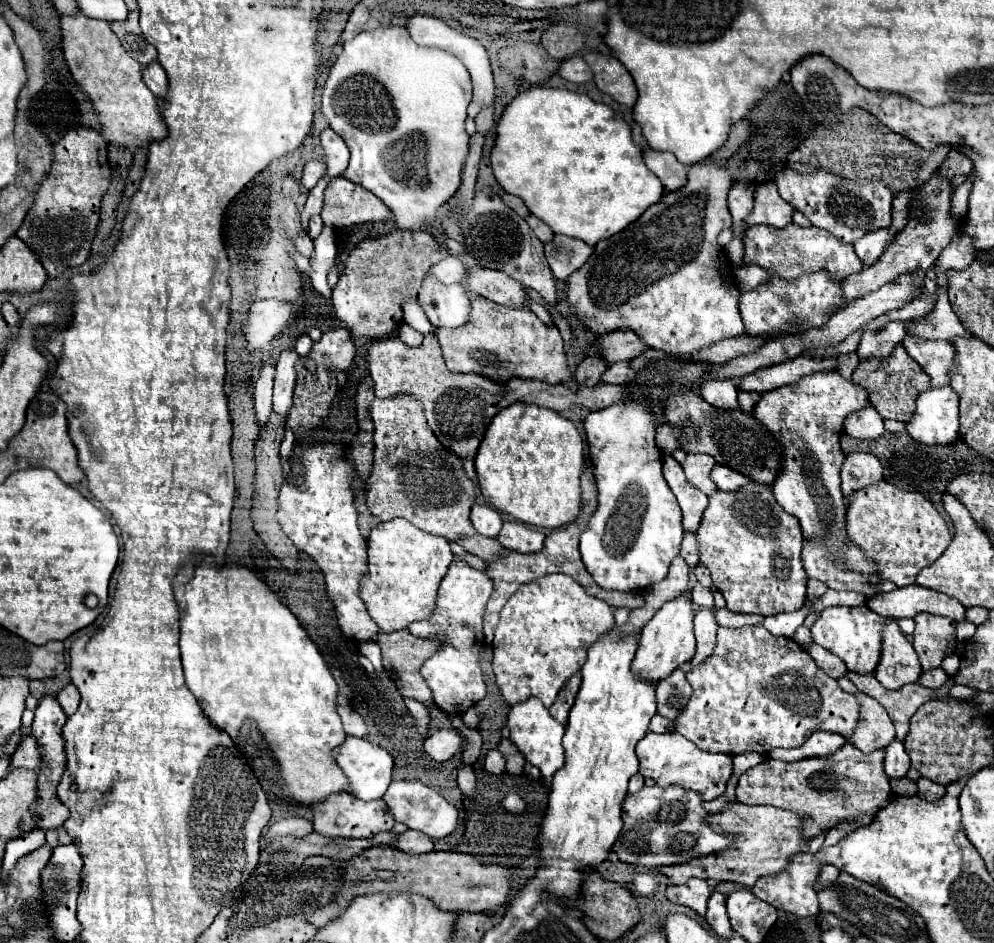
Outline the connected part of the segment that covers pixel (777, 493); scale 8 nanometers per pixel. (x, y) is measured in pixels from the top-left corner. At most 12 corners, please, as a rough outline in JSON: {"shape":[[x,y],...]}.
{"shape":[[838,370],[762,394],[784,448],[772,492],[804,540],[870,586],[880,566],[848,538],[842,424],[868,392]]}

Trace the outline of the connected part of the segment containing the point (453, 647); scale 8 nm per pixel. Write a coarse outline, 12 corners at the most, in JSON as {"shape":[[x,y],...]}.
{"shape":[[456,558],[418,638],[444,640],[422,664],[434,704],[464,714],[486,696],[480,670],[486,572]]}

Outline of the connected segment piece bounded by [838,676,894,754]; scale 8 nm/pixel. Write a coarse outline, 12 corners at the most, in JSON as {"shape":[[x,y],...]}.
{"shape":[[846,676],[838,686],[857,694],[858,728],[852,744],[864,754],[886,748],[894,724],[874,698]]}

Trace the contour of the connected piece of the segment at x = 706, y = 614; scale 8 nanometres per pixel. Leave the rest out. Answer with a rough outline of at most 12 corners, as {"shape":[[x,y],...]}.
{"shape":[[702,606],[694,618],[696,654],[708,658],[716,644],[716,608]]}

